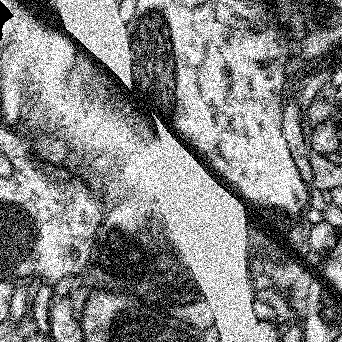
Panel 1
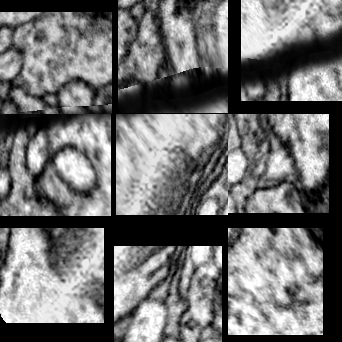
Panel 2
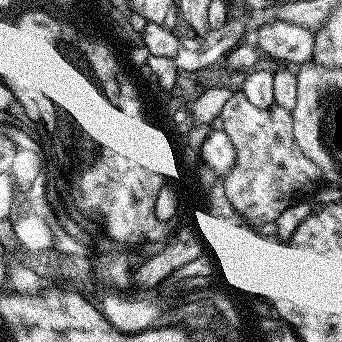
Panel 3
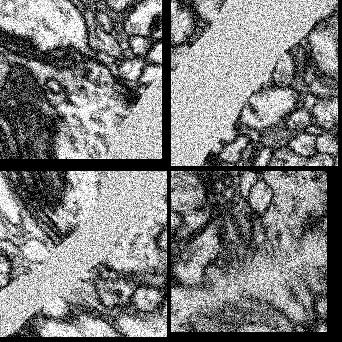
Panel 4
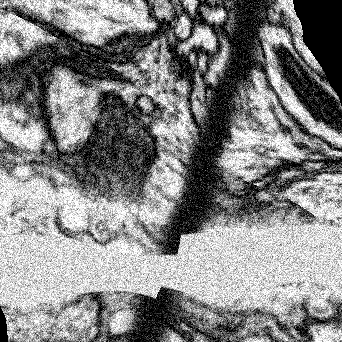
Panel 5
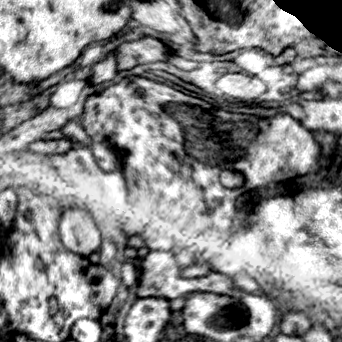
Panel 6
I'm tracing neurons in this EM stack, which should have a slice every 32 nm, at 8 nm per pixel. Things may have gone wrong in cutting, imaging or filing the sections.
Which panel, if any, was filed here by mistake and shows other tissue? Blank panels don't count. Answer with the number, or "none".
1

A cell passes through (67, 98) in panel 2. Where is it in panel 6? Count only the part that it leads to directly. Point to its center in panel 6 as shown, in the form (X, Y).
(78, 230)

